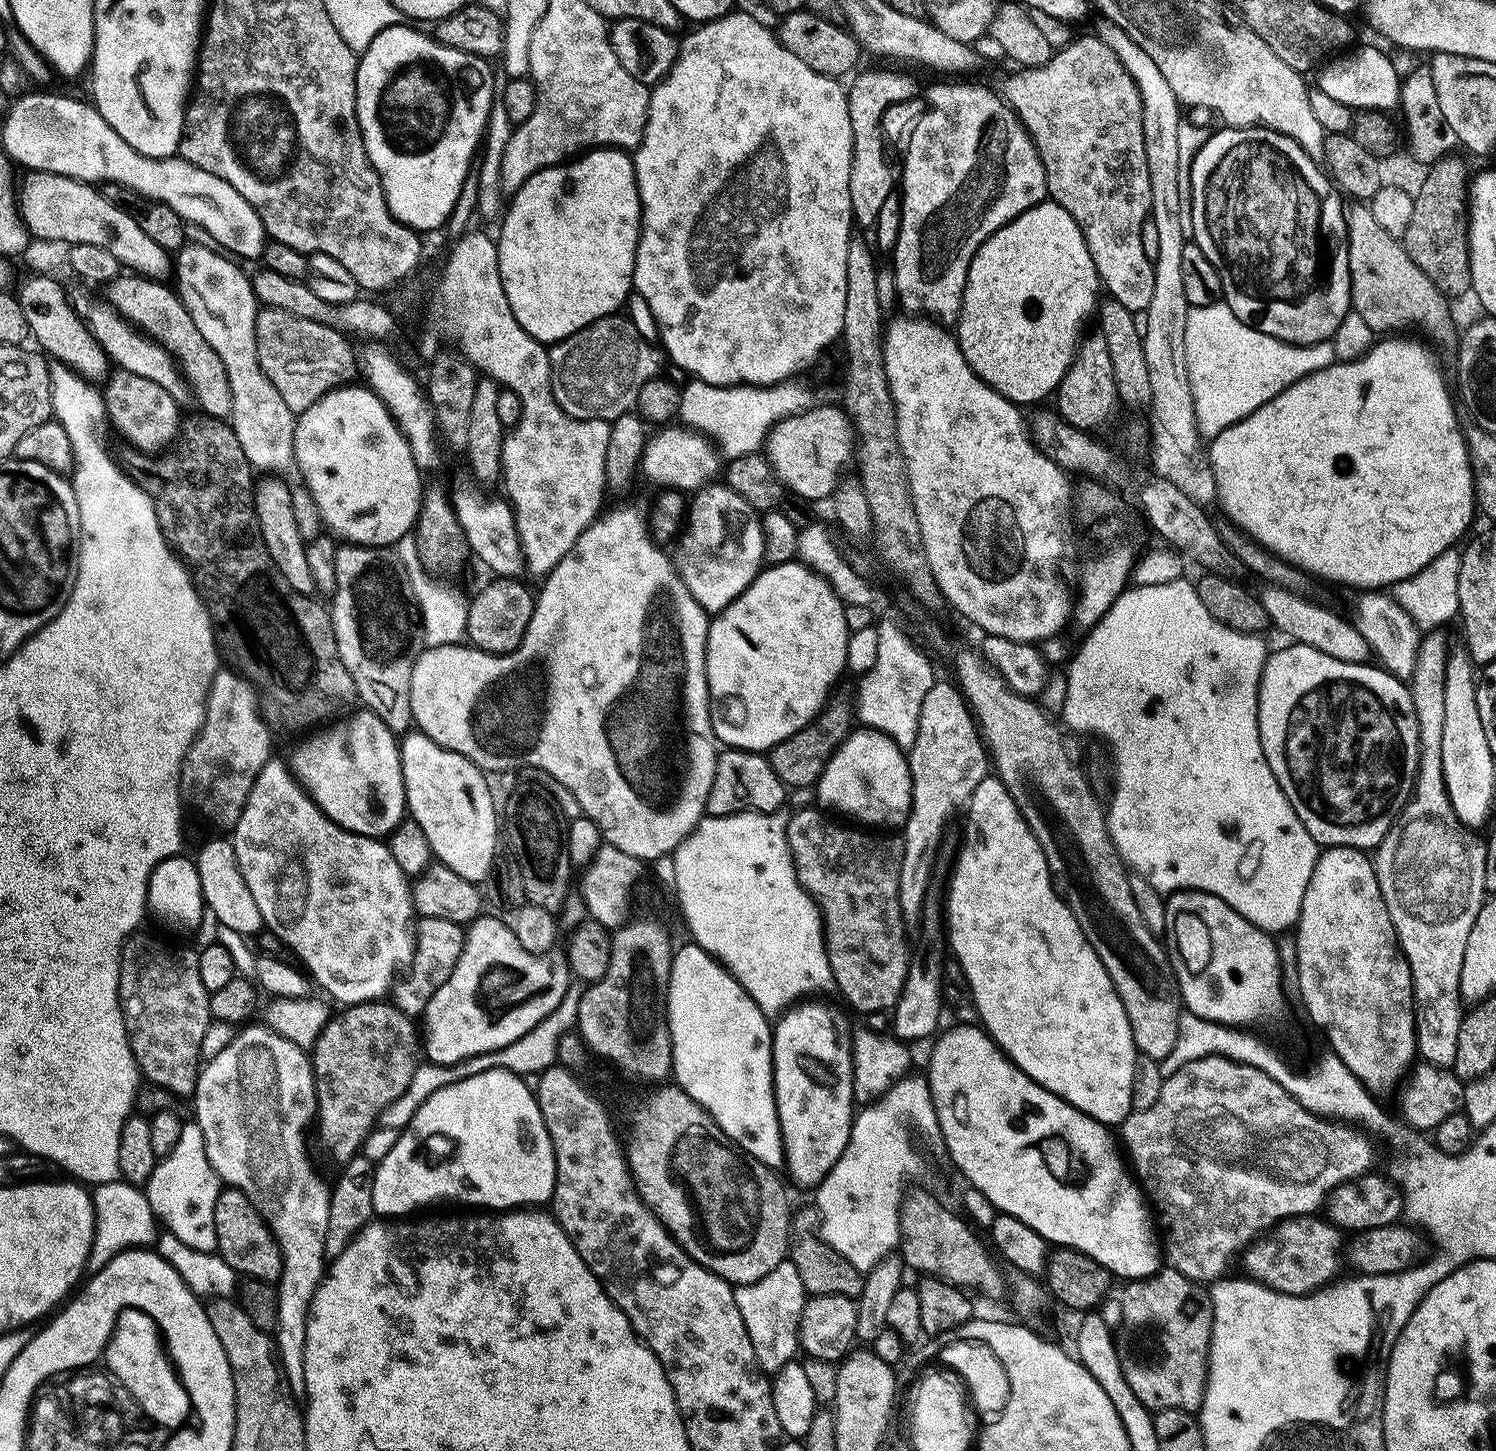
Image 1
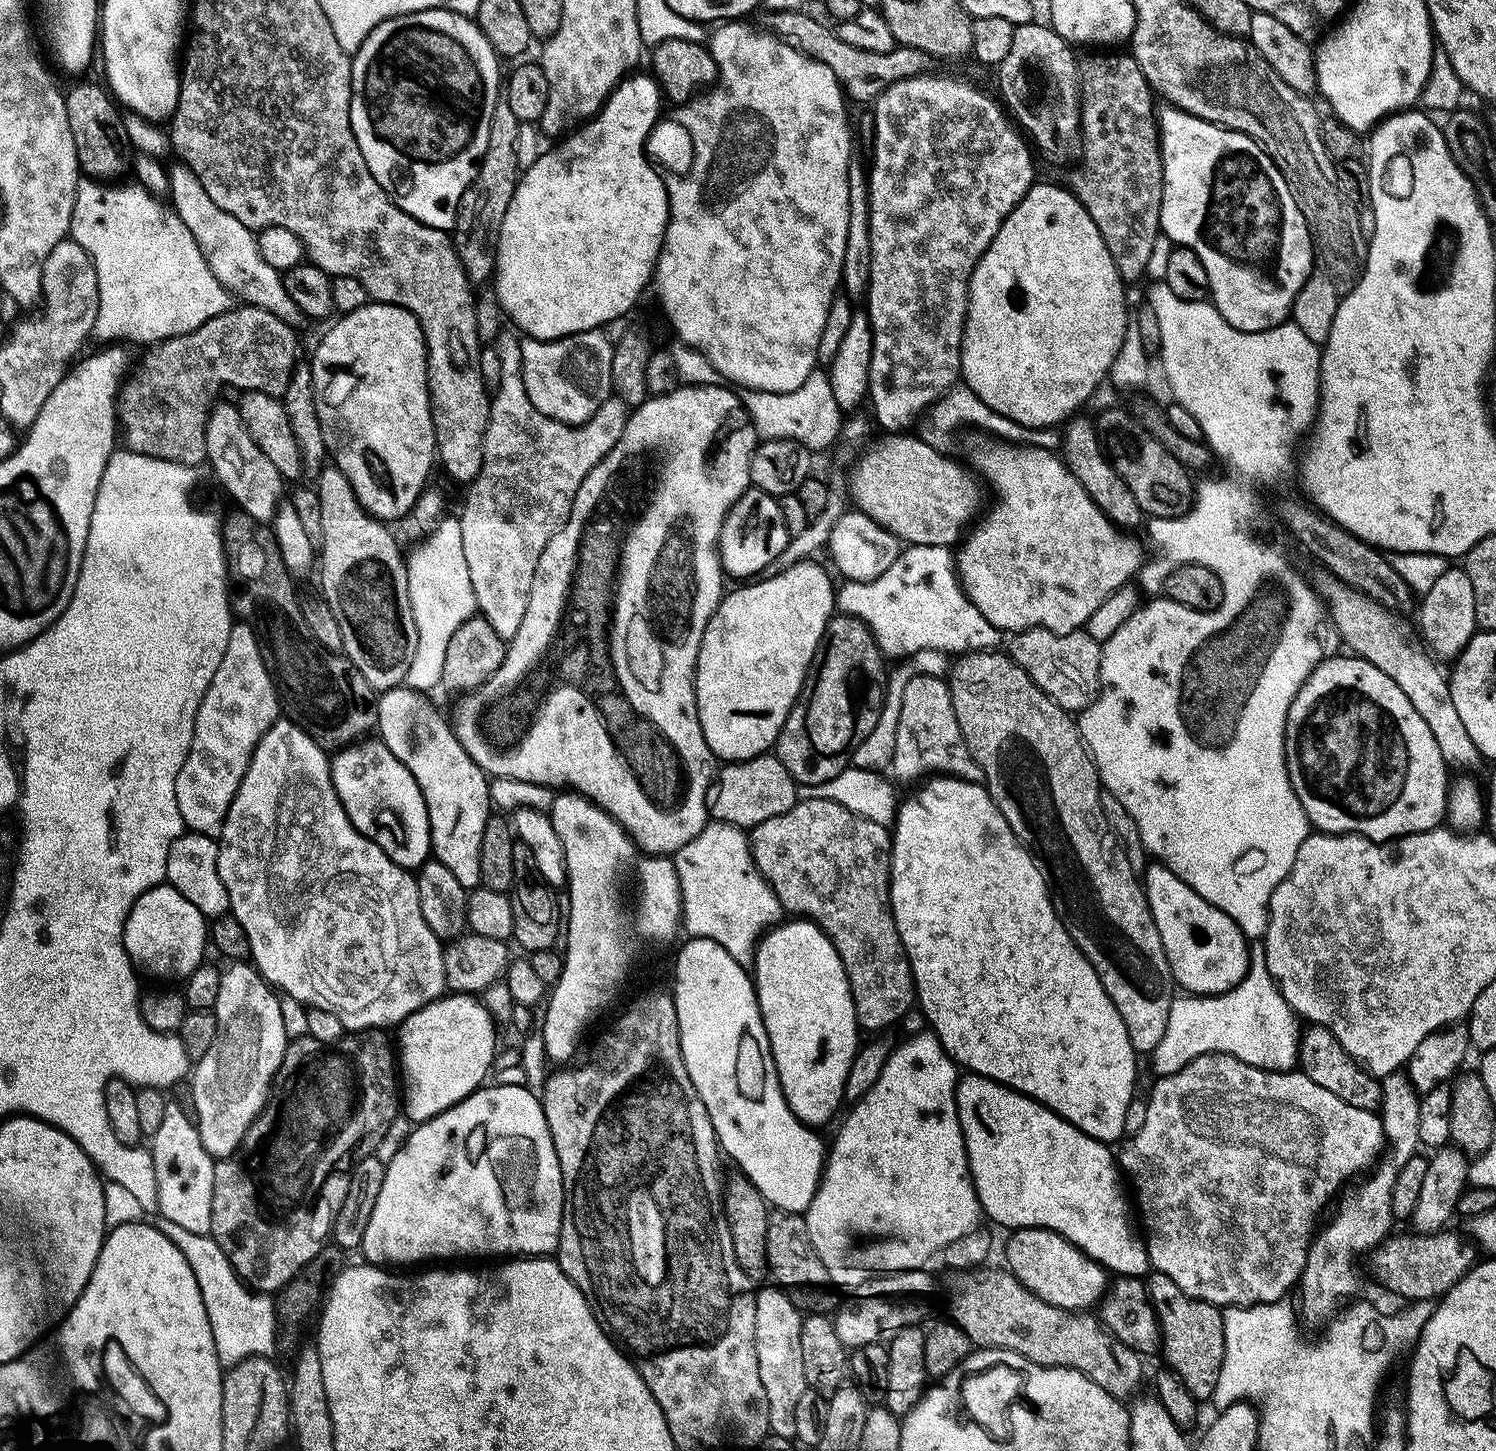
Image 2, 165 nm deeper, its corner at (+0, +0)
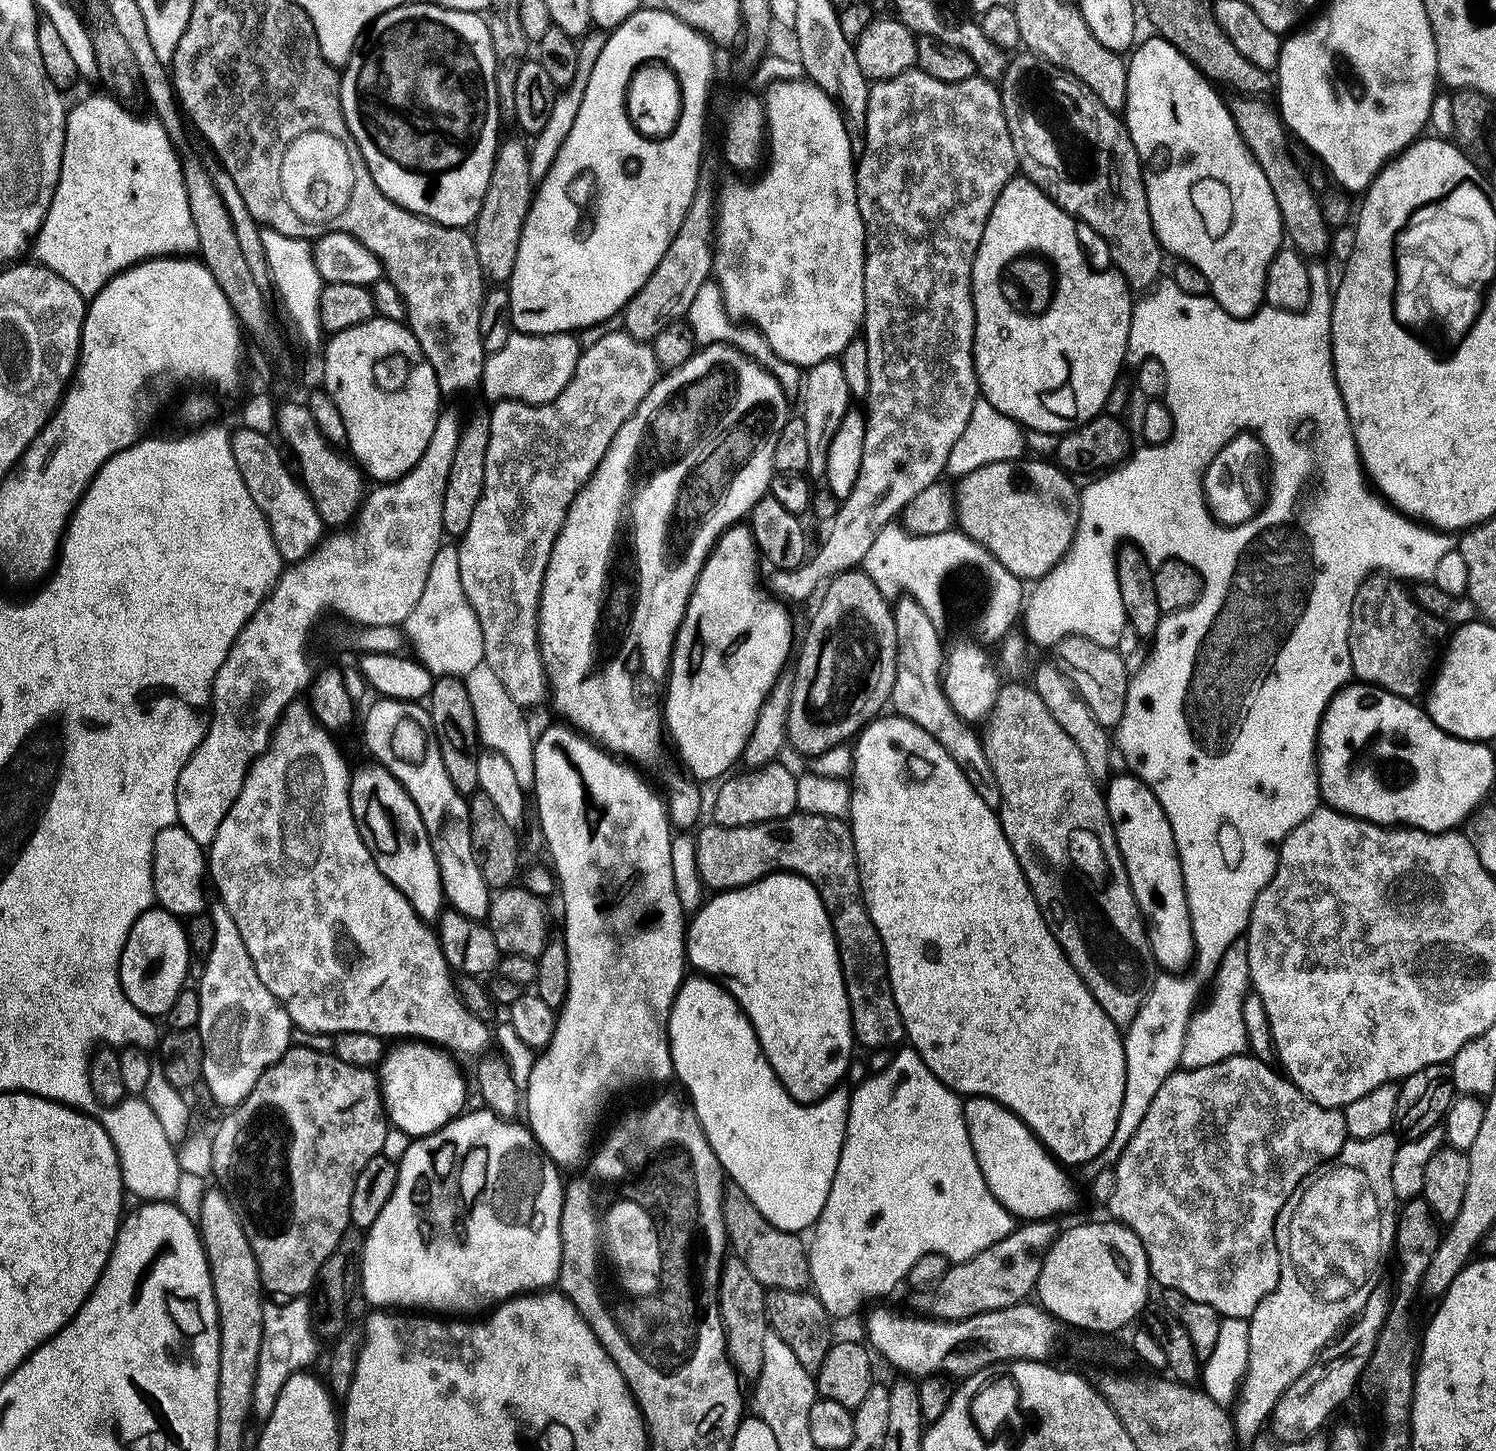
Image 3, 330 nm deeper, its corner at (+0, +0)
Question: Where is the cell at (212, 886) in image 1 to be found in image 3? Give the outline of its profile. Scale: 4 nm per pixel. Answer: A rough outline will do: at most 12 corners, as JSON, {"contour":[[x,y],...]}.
{"contour":[[179,826],[158,834],[154,890],[181,918],[209,907],[205,845]]}

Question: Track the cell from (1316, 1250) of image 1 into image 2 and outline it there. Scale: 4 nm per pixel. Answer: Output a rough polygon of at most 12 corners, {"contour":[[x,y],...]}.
{"contour":[[1450,1231],[1390,1235],[1370,1256],[1404,1302],[1447,1296],[1478,1263]]}

